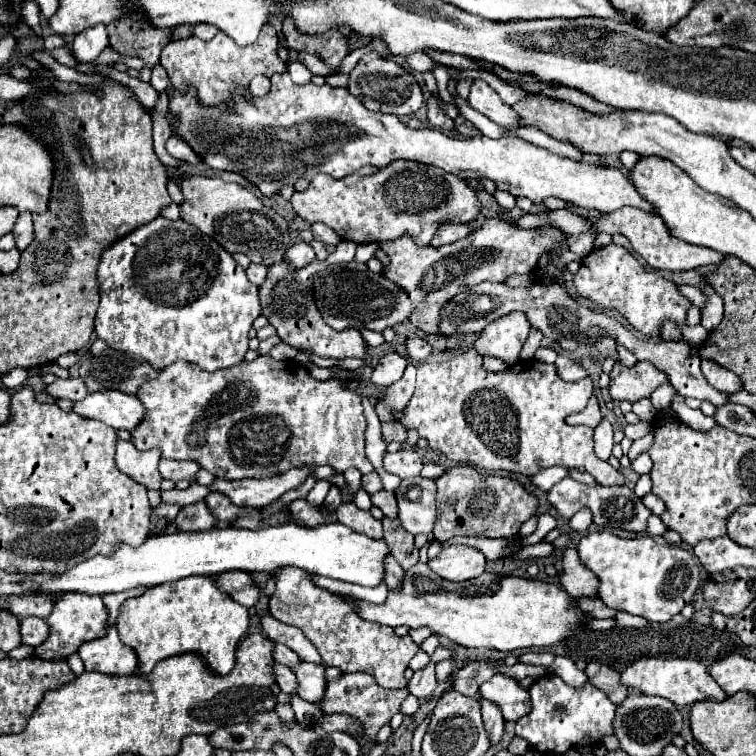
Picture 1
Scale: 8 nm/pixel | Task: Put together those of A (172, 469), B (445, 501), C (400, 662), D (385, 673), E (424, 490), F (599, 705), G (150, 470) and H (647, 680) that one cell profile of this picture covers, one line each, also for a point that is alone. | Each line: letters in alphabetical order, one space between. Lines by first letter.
A
B
C D
E
F
G
H

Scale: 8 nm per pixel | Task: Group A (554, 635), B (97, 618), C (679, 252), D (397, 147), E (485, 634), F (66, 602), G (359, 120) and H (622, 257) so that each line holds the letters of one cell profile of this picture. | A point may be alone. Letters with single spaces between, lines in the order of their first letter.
A E
B F
C
D G
H

